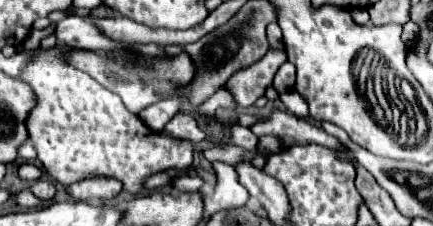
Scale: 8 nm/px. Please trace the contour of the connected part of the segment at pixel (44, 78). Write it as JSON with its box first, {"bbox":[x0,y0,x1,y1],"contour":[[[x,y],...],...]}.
{"bbox":[21,44,193,194],"contour":[[[65,44],[39,50],[21,76],[37,96],[37,106],[25,122],[29,138],[35,142],[37,158],[53,180],[69,186],[103,176],[119,180],[125,192],[139,194],[149,176],[169,168],[191,168],[193,144],[189,140],[151,130],[137,114],[125,108],[117,94],[101,88],[89,74],[69,68],[69,64],[63,62],[67,50],[71,48]]]}

